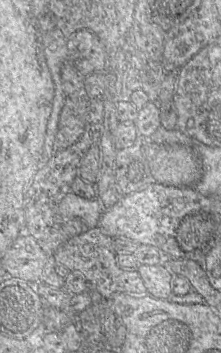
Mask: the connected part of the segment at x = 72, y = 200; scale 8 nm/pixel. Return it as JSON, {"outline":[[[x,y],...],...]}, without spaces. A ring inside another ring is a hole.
{"outline":[[[70,191],[58,206],[58,215],[63,220],[79,218],[88,228],[99,226],[102,207],[98,199],[85,199]]]}

